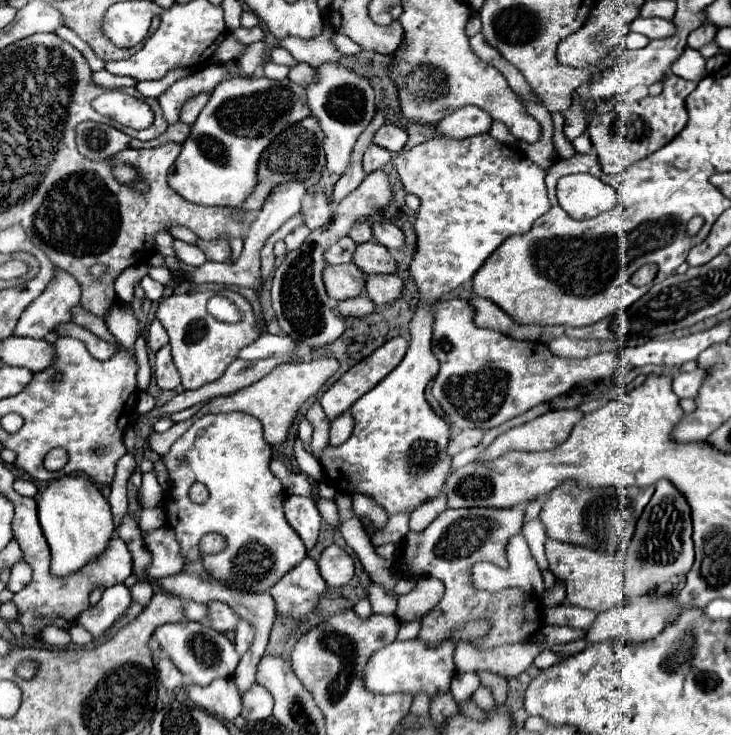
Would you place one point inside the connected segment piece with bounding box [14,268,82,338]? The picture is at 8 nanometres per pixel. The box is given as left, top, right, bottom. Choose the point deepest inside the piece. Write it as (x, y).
(53, 308)

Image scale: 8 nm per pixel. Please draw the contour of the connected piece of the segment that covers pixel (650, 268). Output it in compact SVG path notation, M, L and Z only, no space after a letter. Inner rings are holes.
M646 264L642 266L634 276L632 276L632 284L634 286L646 286L646 284L652 284L652 280L656 278L656 264Z

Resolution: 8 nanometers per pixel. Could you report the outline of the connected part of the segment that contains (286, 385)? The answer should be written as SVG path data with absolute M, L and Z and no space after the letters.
M320 358L320 360L310 360L310 362L288 362L288 364L280 364L276 366L268 376L264 376L262 380L254 382L252 386L246 386L244 390L238 390L230 396L220 396L220 398L212 398L208 400L192 418L184 420L184 422L178 422L174 424L170 430L166 430L164 434L158 434L158 432L152 432L150 434L150 446L154 452L158 452L160 456L164 456L170 446L198 420L202 418L204 414L218 414L218 412L246 412L246 414L252 414L256 416L262 426L264 426L264 438L268 444L272 446L280 446L286 436L288 436L288 428L298 412L298 408L310 398L314 396L322 384L338 370L338 360L336 358Z

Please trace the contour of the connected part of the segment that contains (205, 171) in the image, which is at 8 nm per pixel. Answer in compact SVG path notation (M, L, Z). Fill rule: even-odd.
M232 78L220 82L206 108L192 124L190 138L186 138L184 148L176 162L168 170L168 186L176 190L184 200L200 206L240 206L248 194L256 188L256 170L262 152L270 146L270 142L288 126L300 122L302 118L310 116L308 102L304 98L302 86L294 84L292 80L270 80L270 78Z

